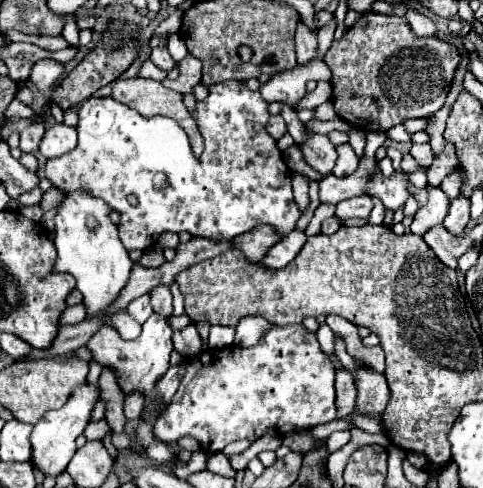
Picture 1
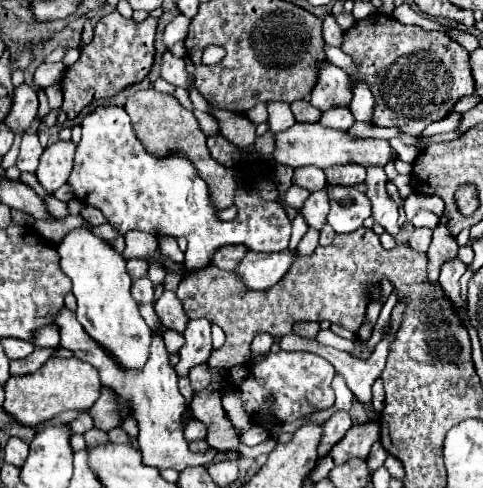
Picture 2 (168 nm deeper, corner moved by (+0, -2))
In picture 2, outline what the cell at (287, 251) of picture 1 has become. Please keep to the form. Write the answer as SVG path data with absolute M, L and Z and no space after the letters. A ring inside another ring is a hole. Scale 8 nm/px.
M284 250L278 254L248 252L234 272L242 278L244 286L248 286L250 290L262 292L274 286L288 272L294 258L296 256L290 254L290 250Z

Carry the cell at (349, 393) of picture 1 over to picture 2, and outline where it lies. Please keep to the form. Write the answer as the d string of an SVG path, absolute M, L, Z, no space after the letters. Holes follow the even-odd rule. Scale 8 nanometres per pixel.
M336 412L330 420L326 420L322 424L324 434L322 434L322 440L318 446L318 456L326 456L332 450L332 446L344 438L344 434L350 426L352 426L352 420L350 420L348 412Z

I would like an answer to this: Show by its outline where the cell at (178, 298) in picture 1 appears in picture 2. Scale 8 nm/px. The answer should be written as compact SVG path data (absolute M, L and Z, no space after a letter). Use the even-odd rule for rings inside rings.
M190 320L184 332L186 344L180 348L180 362L176 364L178 376L188 376L192 366L208 362L212 354L212 338L210 338L212 324L206 320Z

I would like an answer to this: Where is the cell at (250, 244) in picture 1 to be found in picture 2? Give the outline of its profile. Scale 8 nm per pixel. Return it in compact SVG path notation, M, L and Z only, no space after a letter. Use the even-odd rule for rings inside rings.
M222 246L212 256L210 264L218 266L222 270L234 270L240 264L242 256L246 256L246 246Z

